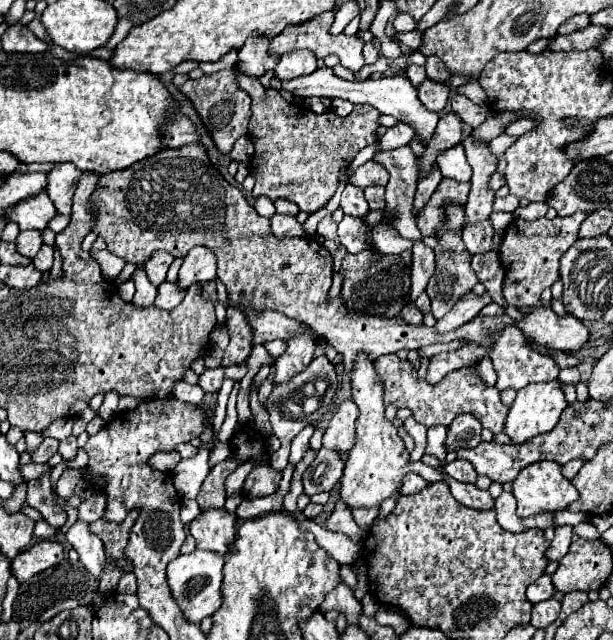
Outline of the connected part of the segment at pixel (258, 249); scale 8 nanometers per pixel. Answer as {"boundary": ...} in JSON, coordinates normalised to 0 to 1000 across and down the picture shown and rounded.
{"boundary":[[[308,223],[305,230],[295,230],[295,233],[266,233],[246,245],[237,245],[237,248],[217,255],[214,261],[207,261],[201,267],[188,267],[188,270],[175,270],[175,273],[162,277],[155,305],[148,305],[148,327],[152,327],[148,336],[155,342],[155,352],[148,361],[175,377],[175,392],[181,392],[184,398],[191,398],[210,411],[233,414],[253,392],[272,392],[282,402],[302,402],[315,383],[334,383],[354,398],[357,439],[370,448],[370,458],[374,458],[374,477],[370,477],[370,492],[367,492],[367,514],[374,520],[374,539],[364,555],[364,573],[390,570],[409,555],[413,511],[406,508],[406,495],[403,495],[400,483],[413,483],[419,489],[423,486],[455,486],[468,495],[494,498],[494,505],[507,508],[514,514],[514,520],[520,520],[524,530],[530,530],[553,552],[560,552],[560,570],[563,570],[566,589],[573,589],[573,573],[579,573],[579,555],[586,555],[586,552],[599,552],[599,558],[608,564],[608,561],[631,555],[631,552],[648,552],[654,545],[670,548],[670,545],[703,539],[713,533],[729,536],[729,533],[742,533],[742,530],[746,533],[765,530],[765,533],[781,533],[785,539],[798,539],[801,530],[794,527],[794,520],[804,514],[817,514],[830,505],[840,505],[866,533],[889,539],[889,542],[915,545],[925,552],[941,552],[964,533],[961,514],[945,498],[938,498],[935,492],[909,495],[899,480],[876,480],[866,489],[860,489],[853,495],[853,502],[840,502],[830,492],[817,492],[817,495],[781,492],[772,502],[749,511],[746,517],[736,517],[726,523],[716,523],[716,520],[710,520],[710,514],[700,514],[693,508],[670,511],[654,495],[628,498],[628,495],[599,495],[599,492],[586,492],[586,489],[566,489],[560,483],[556,467],[530,470],[537,448],[540,448],[540,433],[543,433],[540,395],[530,392],[530,386],[524,380],[517,380],[514,373],[501,373],[501,370],[455,373],[455,370],[449,370],[439,358],[439,342],[419,336],[416,327],[396,308],[396,302],[361,277],[354,261],[341,252],[338,233],[325,223]]]}

